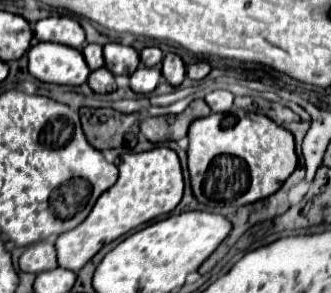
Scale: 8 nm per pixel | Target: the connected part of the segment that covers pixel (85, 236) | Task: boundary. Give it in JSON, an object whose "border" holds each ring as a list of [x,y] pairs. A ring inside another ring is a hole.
{"border":[[[156,147],[144,153],[120,155],[114,163],[120,171],[118,181],[98,197],[90,215],[76,229],[70,229],[56,239],[58,265],[64,269],[70,269],[74,273],[80,271],[106,243],[130,233],[142,223],[170,213],[182,199],[182,167],[178,155],[170,147]]]}

